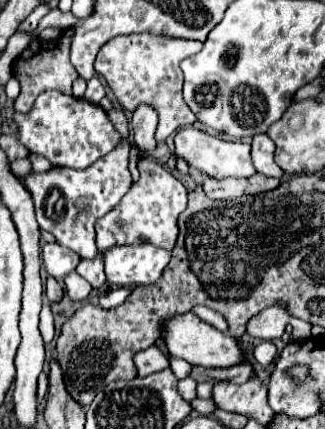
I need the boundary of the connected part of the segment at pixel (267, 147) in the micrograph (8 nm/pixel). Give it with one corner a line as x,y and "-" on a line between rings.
257,134
253,138
253,166
257,168
257,172
265,176
281,178
283,170
275,164
273,152
275,152
275,144
267,134

